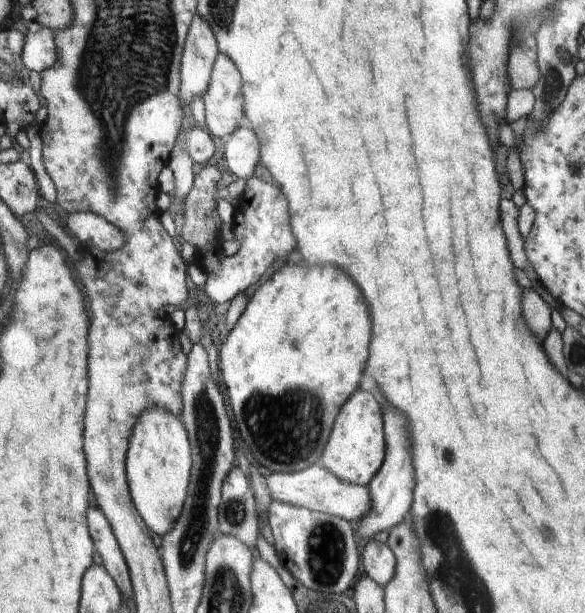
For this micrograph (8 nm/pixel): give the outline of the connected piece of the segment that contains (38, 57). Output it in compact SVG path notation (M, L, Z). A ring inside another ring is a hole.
M43 27L36 33L27 34L23 60L36 78L58 63L59 47L56 33L52 28Z

